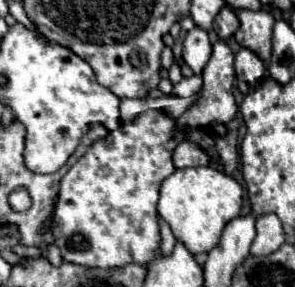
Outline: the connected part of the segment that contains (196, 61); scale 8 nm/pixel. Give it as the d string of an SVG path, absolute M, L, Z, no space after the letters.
M195 26L185 34L183 42L183 60L189 64L189 67L195 74L203 72L203 66L207 64L211 56L211 42L209 36L203 28Z

